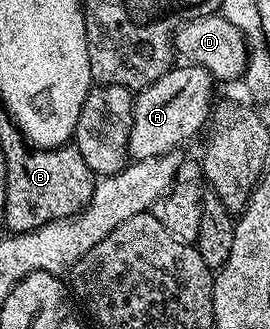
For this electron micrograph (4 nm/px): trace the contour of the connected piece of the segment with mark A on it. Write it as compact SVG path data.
M179 64L161 75L149 87L140 89L134 95L133 102L133 124L129 135L129 153L132 159L146 160L149 157L159 157L180 149L181 144L189 141L205 124L210 121L213 100L213 87L215 81L205 68L194 64Z

